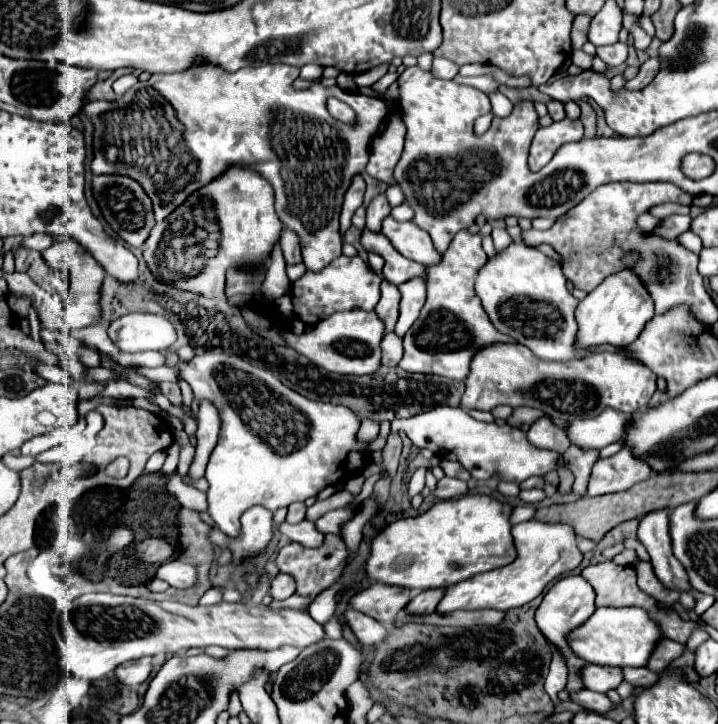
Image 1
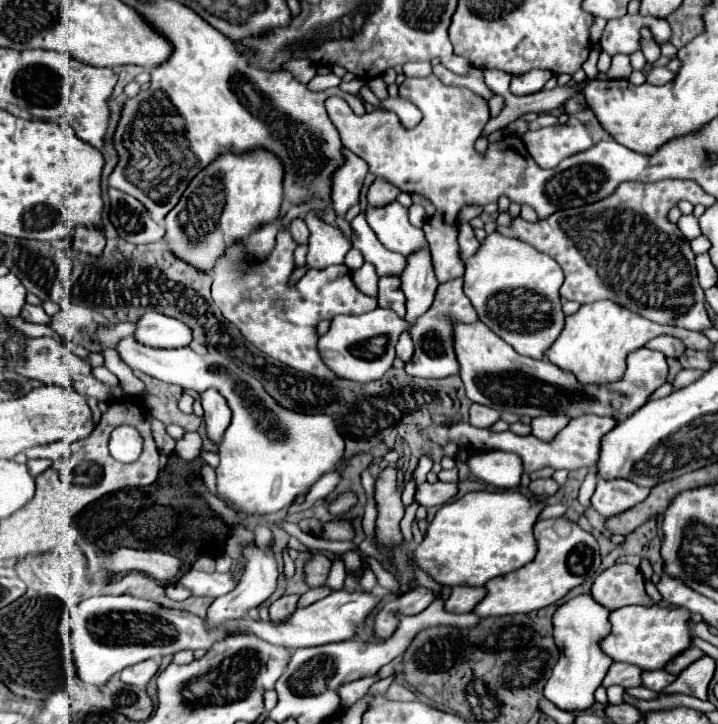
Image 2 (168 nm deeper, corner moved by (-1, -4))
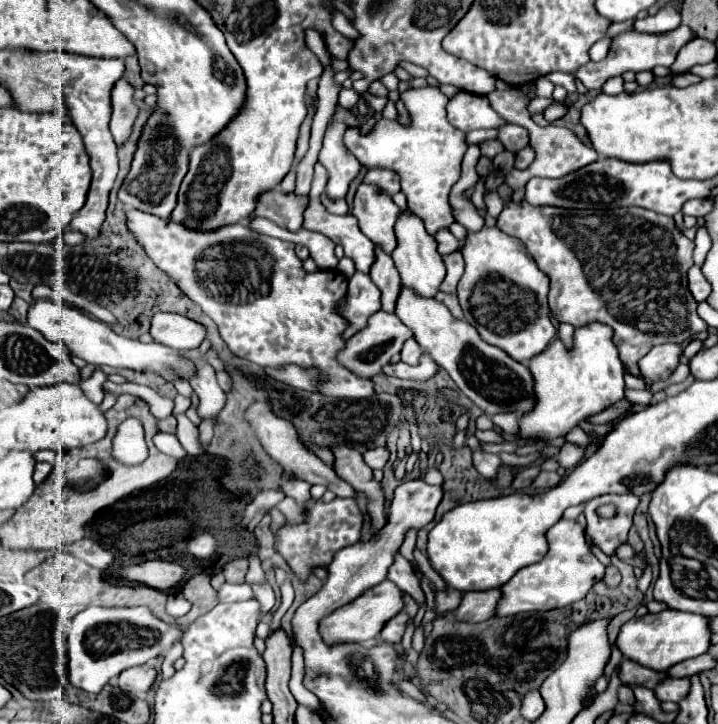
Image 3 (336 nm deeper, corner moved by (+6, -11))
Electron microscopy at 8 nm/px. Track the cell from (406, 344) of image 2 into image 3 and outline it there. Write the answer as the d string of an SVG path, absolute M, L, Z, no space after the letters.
M407 340L401 350L401 360L407 364L419 364L419 358L423 354L423 348L417 344L417 340Z

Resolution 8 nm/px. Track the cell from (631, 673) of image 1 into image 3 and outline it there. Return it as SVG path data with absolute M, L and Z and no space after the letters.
M667 678L655 688L655 694L659 700L681 702L689 694L689 678Z

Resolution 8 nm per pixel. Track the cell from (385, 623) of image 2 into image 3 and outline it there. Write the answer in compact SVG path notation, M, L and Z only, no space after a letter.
M401 612L393 620L389 620L389 624L385 624L385 628L381 630L381 640L389 642L389 644L399 644L403 640L407 622L409 622L409 614L407 612Z

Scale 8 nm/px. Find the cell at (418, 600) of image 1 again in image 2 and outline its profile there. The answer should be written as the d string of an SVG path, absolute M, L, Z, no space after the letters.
M452 587L448 599L444 601L444 609L450 613L470 613L484 593L484 587Z

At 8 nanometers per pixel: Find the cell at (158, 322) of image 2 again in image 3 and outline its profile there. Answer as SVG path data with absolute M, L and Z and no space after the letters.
M157 312L151 320L151 336L169 348L191 350L197 348L205 338L205 328L173 312Z

